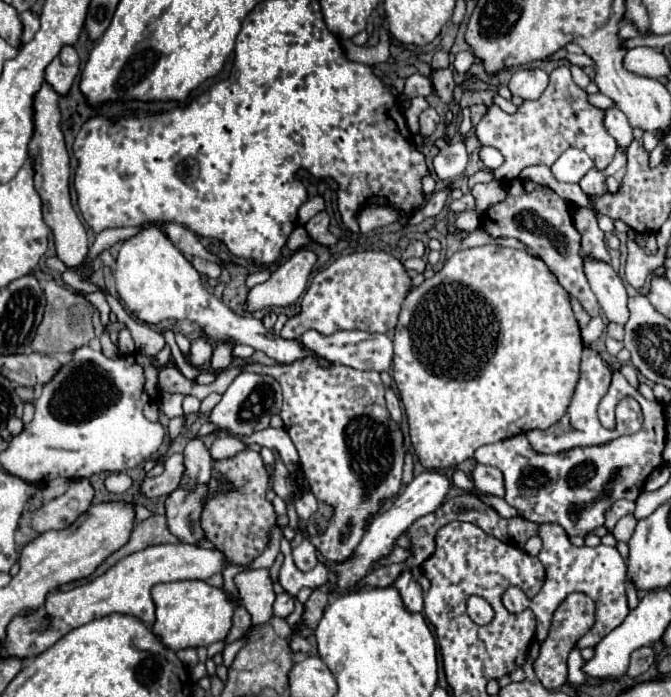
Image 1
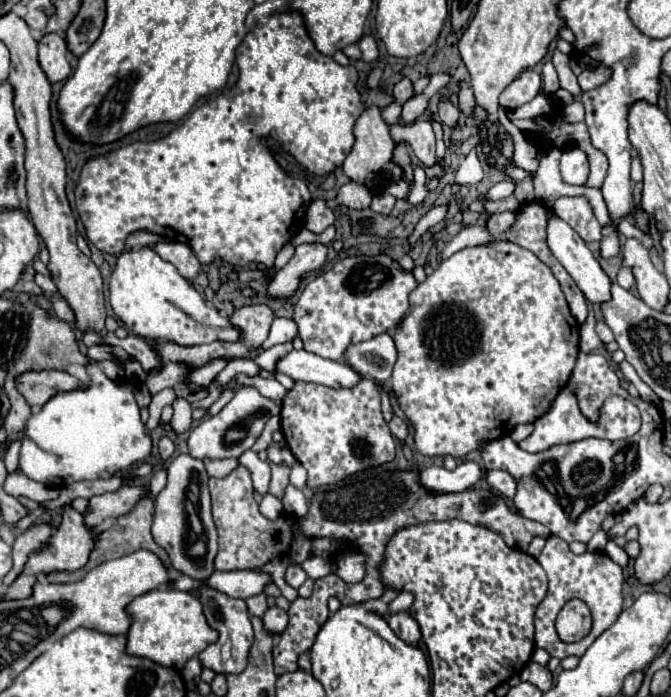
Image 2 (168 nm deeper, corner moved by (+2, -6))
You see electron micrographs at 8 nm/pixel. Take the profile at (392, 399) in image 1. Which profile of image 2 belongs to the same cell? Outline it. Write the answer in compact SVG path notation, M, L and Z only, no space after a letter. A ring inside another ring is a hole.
M392 417L392 421L390 421L390 431L392 431L392 435L396 437L396 439L406 439L406 435L408 435L408 425L400 419L400 417Z

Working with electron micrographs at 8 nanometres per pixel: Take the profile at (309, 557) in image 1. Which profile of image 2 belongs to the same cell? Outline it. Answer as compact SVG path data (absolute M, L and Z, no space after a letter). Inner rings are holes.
M292 565L292 567L286 569L286 583L292 585L294 589L298 589L298 587L306 581L306 577L308 577L308 575L306 575L300 567L296 567L296 565Z

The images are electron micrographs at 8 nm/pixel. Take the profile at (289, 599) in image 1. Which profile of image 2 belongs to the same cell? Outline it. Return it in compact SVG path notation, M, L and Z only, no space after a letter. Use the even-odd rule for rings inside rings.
M270 607L264 617L262 617L262 623L264 623L264 629L268 633L282 633L288 625L288 613L278 609L278 607Z

